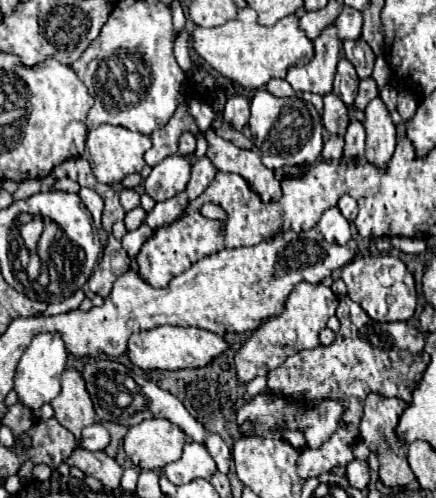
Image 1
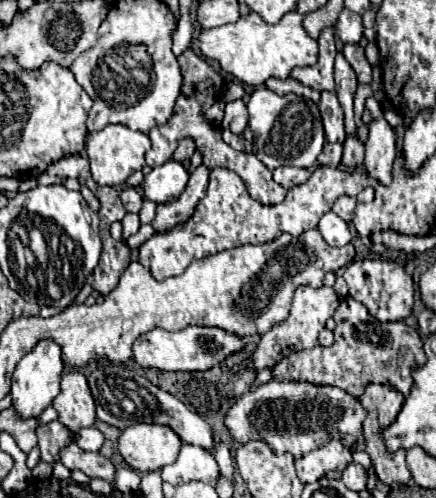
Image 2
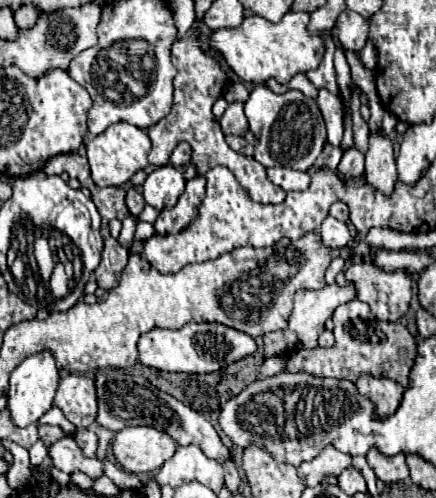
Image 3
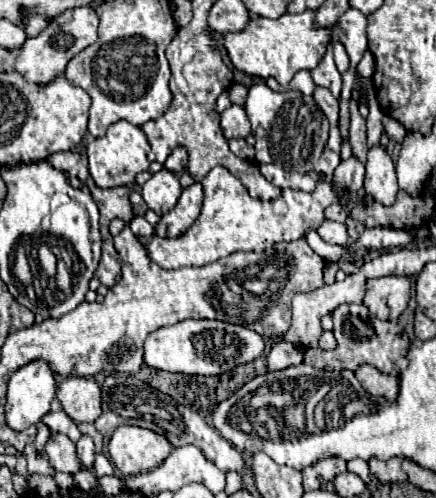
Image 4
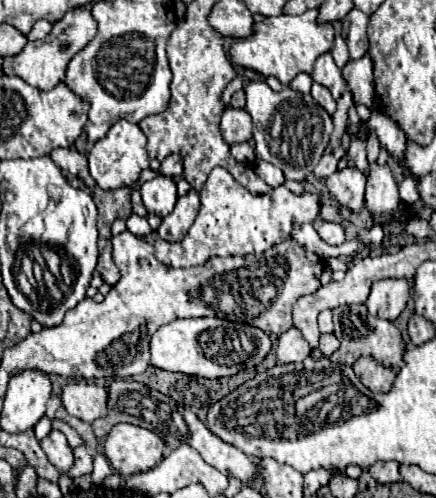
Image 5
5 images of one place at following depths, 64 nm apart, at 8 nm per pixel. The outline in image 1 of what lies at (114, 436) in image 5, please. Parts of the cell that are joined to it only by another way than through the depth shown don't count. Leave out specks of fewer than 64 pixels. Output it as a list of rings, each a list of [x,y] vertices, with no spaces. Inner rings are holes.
[[[144,420],[128,428],[124,452],[142,470],[162,470],[180,458],[186,442],[184,432],[168,420]]]

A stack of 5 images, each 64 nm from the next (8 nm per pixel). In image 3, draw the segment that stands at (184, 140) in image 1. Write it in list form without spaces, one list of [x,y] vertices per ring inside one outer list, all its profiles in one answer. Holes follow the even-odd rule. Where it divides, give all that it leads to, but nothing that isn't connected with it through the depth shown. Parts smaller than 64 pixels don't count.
[[[180,142],[178,146],[176,146],[176,150],[172,152],[172,156],[170,156],[170,166],[174,166],[174,168],[178,168],[178,170],[182,170],[184,166],[188,166],[190,164],[190,154],[192,154],[192,150],[190,150],[190,144],[186,144],[186,142]]]

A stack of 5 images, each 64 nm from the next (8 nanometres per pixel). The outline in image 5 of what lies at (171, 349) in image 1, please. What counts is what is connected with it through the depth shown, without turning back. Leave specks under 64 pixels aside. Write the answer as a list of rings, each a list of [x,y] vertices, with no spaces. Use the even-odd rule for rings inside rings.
[[[186,318],[162,326],[150,340],[152,366],[202,378],[226,378],[258,366],[272,350],[270,334],[244,322],[224,318]]]

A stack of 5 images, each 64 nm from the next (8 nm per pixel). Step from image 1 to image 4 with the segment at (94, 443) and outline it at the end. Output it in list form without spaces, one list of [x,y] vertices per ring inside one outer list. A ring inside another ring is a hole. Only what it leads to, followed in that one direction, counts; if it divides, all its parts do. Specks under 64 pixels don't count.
[[[82,436],[76,444],[76,452],[78,452],[80,464],[84,468],[92,468],[92,464],[94,464],[94,442],[92,442],[92,438]]]

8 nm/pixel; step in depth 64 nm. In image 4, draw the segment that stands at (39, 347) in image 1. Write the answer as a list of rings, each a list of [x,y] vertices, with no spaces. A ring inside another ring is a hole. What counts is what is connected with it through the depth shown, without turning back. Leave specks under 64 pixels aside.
[[[36,360],[18,368],[8,380],[8,396],[6,396],[6,424],[12,430],[26,430],[32,424],[38,424],[44,414],[50,412],[50,402],[56,392],[54,374],[48,368],[48,362]]]

